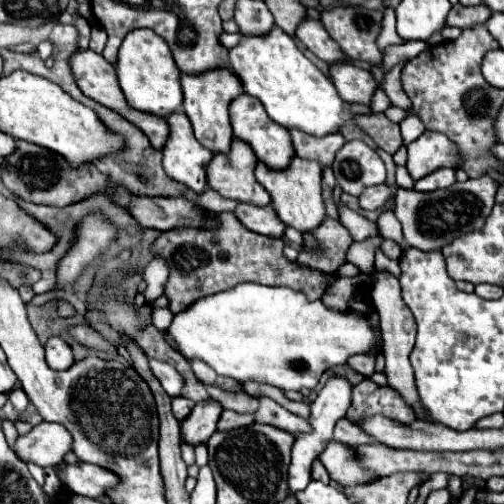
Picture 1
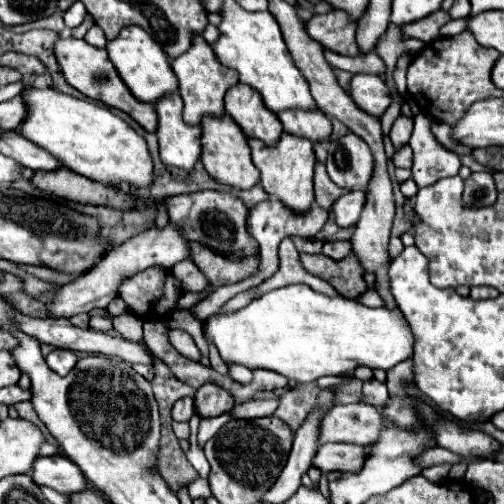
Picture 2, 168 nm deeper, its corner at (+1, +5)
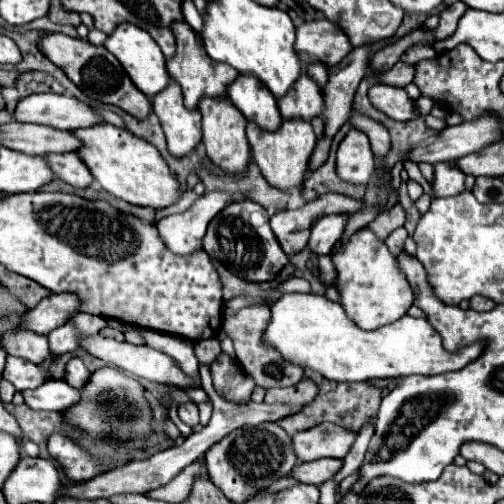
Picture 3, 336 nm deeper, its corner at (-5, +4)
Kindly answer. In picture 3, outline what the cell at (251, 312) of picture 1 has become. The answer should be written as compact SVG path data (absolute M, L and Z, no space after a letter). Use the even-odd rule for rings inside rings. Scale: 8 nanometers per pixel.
M286 293L272 305L272 321L264 333L264 341L274 345L286 361L314 369L334 381L374 381L458 371L478 359L486 345L484 341L476 341L454 353L446 351L440 333L426 319L410 315L376 331L362 331L344 315L342 305L310 293Z

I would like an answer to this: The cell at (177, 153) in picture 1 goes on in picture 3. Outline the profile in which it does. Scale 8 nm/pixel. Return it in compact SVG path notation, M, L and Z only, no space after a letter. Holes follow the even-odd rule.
M170 81L166 89L152 97L152 109L160 119L160 125L168 141L168 151L174 157L186 155L200 143L200 111L190 111L184 107L182 91L176 81Z

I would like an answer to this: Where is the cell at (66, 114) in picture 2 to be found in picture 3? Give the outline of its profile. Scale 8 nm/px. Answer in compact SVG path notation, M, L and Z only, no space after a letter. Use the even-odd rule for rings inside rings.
M110 123L96 125L90 129L78 129L74 131L74 135L84 141L84 147L78 151L78 155L84 159L98 185L110 195L130 205L152 209L166 209L180 199L180 181L176 179L176 175L172 175L158 149L148 141L136 137L134 133L122 131Z

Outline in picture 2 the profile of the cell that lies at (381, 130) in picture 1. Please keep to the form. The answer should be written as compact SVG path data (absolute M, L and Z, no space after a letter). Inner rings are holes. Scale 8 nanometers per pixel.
M404 144L400 148L394 150L394 158L392 158L394 166L400 166L400 168L410 168L412 166L412 152L410 152L410 146Z

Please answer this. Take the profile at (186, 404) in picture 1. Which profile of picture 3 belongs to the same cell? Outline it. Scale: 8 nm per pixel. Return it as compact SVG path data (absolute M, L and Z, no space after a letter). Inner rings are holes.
M188 401L188 403L180 405L180 407L178 407L178 415L180 415L180 419L182 419L186 425L198 427L198 405L196 405L196 403Z

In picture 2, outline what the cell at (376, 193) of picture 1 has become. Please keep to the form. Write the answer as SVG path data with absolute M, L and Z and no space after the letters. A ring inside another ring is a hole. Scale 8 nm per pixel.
M350 190L344 196L340 196L334 202L334 216L338 226L354 226L358 222L358 216L362 214L362 204L366 204L366 192L364 190Z

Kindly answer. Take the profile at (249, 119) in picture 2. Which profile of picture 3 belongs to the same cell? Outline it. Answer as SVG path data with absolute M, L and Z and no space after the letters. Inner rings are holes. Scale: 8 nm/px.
M240 73L238 81L228 85L226 89L228 99L242 111L242 115L250 115L246 117L248 121L254 121L256 125L260 125L262 129L278 129L278 125L282 123L278 105L276 105L276 97L272 97L272 93L268 93L268 89L264 89L262 81L256 81L256 77L252 77L252 73Z

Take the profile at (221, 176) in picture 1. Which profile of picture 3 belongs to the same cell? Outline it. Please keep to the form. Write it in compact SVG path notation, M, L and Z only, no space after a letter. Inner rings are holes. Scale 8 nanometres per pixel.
M202 97L198 109L202 113L202 143L210 161L228 173L244 173L250 163L250 145L246 141L246 117L232 105L228 97Z

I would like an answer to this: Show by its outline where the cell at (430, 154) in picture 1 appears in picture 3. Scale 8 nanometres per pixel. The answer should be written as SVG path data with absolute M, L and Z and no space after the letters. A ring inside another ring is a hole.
M436 163L436 179L432 183L436 197L452 197L466 191L465 175L456 167L450 167L448 163Z

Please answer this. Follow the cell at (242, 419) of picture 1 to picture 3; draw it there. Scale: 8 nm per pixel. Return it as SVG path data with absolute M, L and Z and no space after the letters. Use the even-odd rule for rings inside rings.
M302 379L298 385L284 387L284 389L266 389L266 403L296 403L306 405L310 403L318 393L318 387L310 379Z

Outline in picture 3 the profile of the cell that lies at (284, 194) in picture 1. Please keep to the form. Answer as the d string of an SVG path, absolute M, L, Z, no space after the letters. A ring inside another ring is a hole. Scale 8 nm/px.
M282 121L276 131L266 131L260 129L256 123L248 123L246 135L252 149L252 159L258 163L264 179L272 187L278 187L280 191L288 191L290 187L302 187L308 159L316 147L316 135L308 121Z

